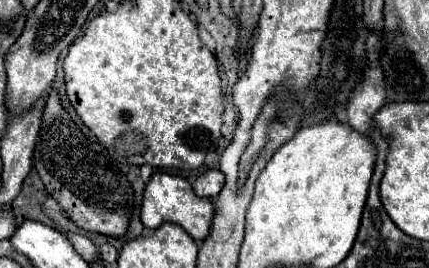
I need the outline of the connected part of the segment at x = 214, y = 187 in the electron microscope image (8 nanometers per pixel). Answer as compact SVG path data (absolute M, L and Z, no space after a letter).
M207 169L193 183L193 191L197 197L215 199L223 189L223 185L225 185L225 175L219 169Z

